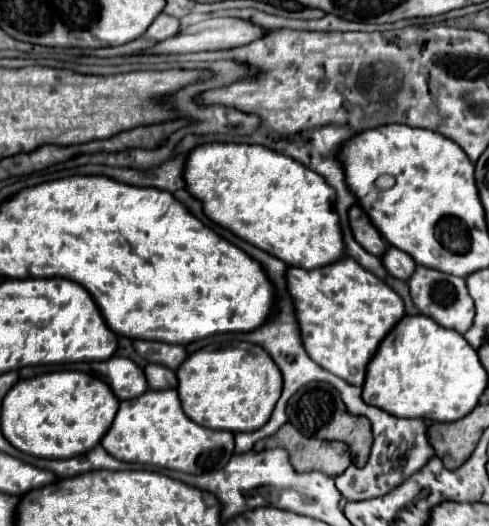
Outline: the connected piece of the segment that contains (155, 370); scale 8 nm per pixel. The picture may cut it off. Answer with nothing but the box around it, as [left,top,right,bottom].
[144,364,178,390]

